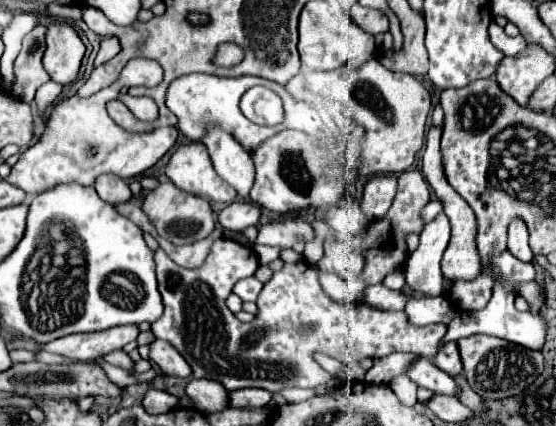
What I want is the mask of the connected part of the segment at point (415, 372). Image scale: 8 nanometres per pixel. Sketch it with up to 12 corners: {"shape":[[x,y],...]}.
{"shape":[[414,358],[406,376],[436,394],[456,394],[452,376],[428,358]]}

